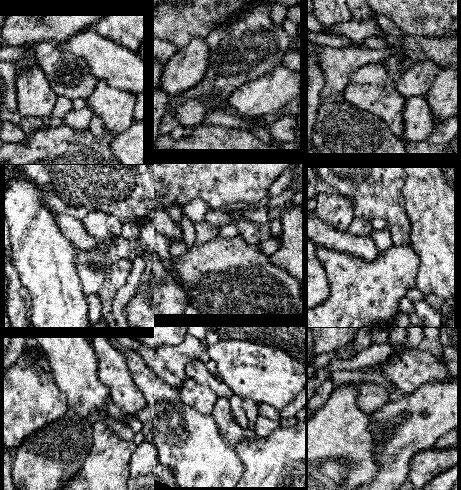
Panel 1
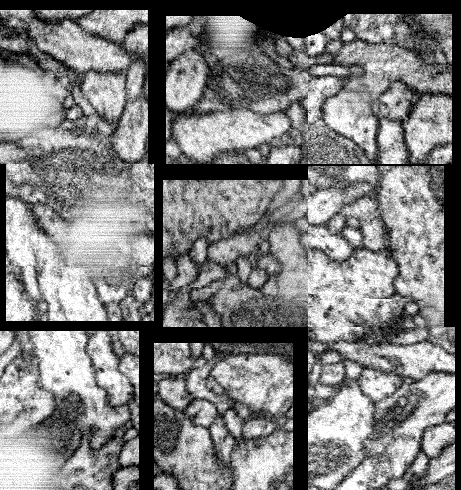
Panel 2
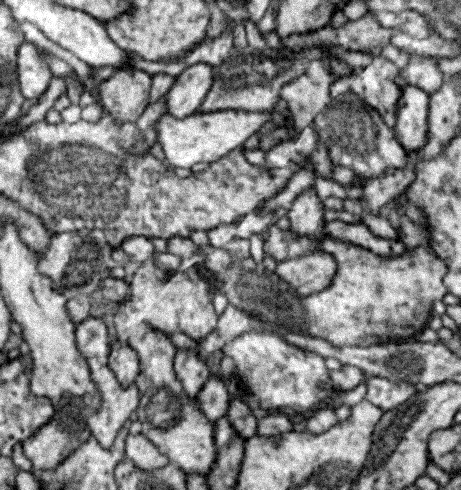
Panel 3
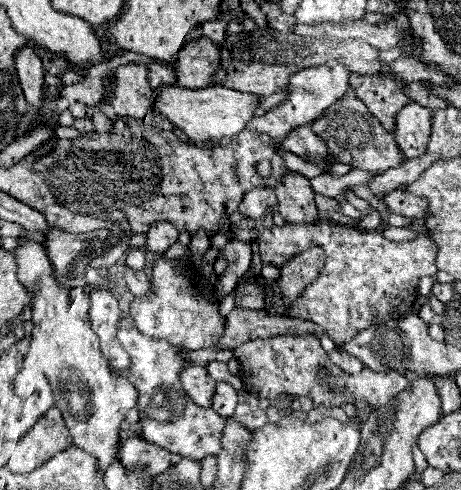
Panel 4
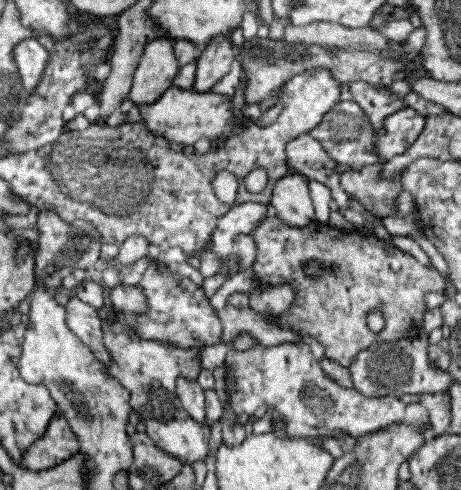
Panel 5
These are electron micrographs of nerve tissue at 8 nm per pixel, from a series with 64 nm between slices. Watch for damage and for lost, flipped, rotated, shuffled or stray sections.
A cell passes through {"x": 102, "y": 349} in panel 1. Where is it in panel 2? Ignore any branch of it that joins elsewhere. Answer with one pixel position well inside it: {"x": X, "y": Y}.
{"x": 105, "y": 363}

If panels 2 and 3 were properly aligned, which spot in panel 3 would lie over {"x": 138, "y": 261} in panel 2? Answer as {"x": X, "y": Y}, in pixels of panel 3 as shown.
{"x": 132, "y": 256}

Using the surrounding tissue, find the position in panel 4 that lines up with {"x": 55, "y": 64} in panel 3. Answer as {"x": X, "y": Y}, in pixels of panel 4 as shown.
{"x": 56, "y": 73}

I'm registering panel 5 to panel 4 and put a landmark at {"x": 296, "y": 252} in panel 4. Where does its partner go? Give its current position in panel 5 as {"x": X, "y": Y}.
{"x": 296, "y": 258}

